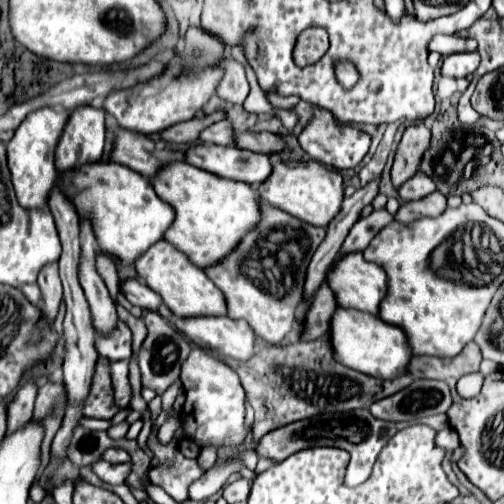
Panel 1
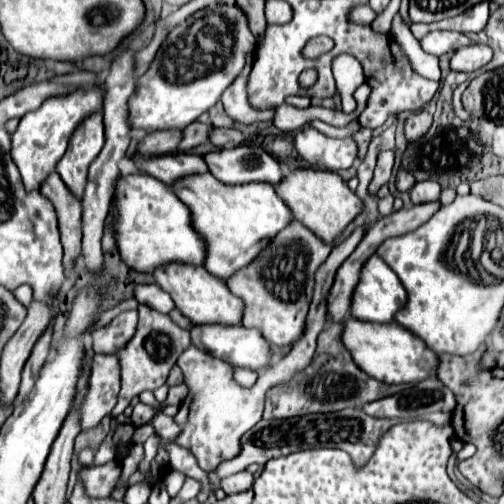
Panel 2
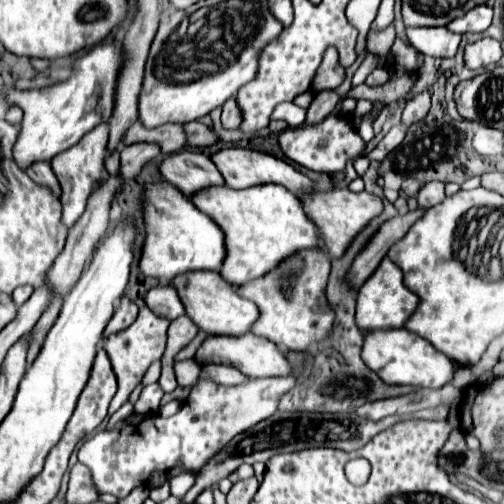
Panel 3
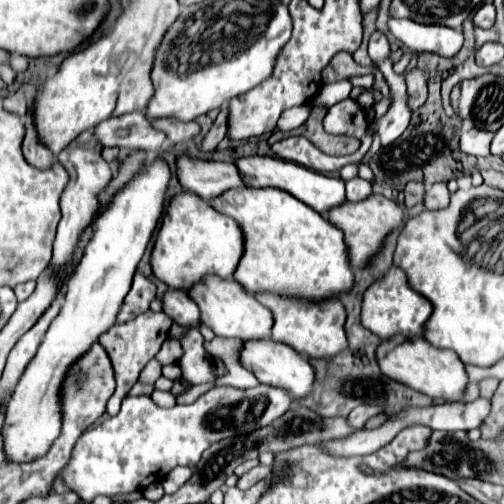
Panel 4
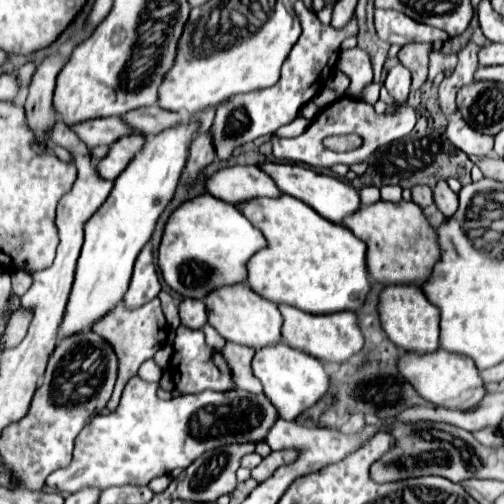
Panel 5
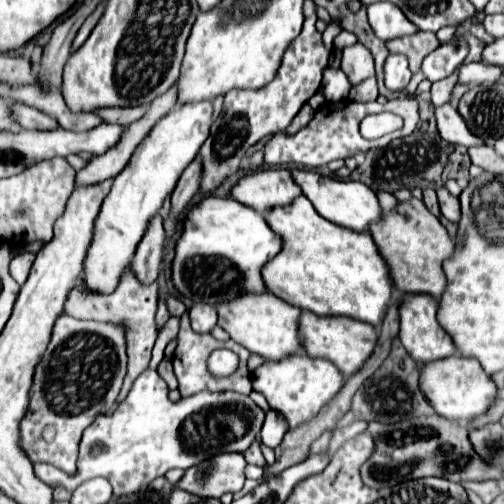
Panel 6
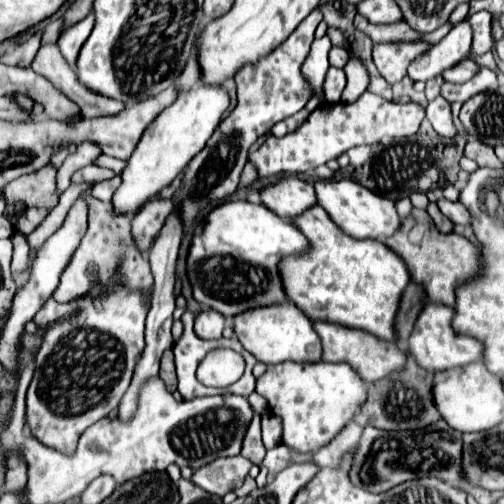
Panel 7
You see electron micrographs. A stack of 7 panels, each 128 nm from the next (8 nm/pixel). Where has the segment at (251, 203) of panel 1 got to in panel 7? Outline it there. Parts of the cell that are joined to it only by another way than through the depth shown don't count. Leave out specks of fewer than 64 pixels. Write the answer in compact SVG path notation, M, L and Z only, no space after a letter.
M316 206L304 212L300 220L292 220L312 244L308 256L288 256L280 264L284 292L310 320L336 322L348 328L366 330L382 340L394 340L394 316L400 296L410 282L404 262L382 242L356 240L344 234L328 214Z

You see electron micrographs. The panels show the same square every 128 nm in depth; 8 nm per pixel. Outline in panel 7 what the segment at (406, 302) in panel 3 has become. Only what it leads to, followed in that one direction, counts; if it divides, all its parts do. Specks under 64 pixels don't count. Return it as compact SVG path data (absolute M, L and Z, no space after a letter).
M426 302L424 308L420 310L420 314L414 322L414 330L408 338L408 350L422 368L426 368L430 372L438 372L438 370L466 366L470 362L482 360L482 344L470 336L456 334L450 326L452 318L454 318L454 308L448 308L444 304Z

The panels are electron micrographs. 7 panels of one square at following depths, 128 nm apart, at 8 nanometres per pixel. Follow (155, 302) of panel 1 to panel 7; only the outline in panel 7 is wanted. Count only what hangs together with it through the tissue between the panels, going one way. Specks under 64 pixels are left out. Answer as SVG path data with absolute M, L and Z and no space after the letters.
M212 308L200 310L196 314L194 320L194 332L200 338L208 338L208 340L216 340L222 338L222 330L224 330L224 316Z

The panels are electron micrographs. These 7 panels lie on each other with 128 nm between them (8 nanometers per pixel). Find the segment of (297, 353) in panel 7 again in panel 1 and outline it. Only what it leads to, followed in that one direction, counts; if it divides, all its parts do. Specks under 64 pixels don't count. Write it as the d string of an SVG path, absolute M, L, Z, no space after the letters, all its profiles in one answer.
M166 240L156 242L140 260L134 262L134 268L138 276L146 282L148 288L152 288L156 294L160 294L162 302L170 308L174 316L190 318L190 316L224 316L226 304L222 292L212 284L212 280L204 274L204 270L196 268L182 252L178 252L172 244Z

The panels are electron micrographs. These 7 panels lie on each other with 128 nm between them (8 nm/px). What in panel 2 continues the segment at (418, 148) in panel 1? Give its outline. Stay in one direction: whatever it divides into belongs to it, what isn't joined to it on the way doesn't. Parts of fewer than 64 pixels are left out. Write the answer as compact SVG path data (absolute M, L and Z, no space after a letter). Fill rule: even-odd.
M428 110L410 114L406 120L406 140L416 142L420 136L424 136L424 132L428 132L428 128L430 128L430 112ZM400 170L398 172L398 176L396 176L396 188L400 190L400 192L408 192L412 186L414 186L414 176L410 174L410 172L406 172L406 170Z

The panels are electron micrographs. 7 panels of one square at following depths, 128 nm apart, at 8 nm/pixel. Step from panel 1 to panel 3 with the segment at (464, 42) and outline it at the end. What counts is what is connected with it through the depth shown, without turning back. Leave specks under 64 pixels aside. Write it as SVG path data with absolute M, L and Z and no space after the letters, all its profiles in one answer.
M406 28L408 42L424 56L450 58L456 54L462 36L448 28Z

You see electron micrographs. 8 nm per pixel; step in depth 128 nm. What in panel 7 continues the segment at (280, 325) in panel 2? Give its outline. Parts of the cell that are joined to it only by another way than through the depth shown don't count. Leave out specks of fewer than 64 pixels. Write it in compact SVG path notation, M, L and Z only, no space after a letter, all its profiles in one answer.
M322 320L314 322L314 330L316 330L316 334L320 336L320 342L322 342L324 362L346 362L360 374L360 378L364 382L382 380L390 372L402 368L404 362L406 362L406 356L404 356L404 352L400 352L396 342L376 340L376 336L372 336L370 332L360 332L356 328L344 328L340 324L322 322Z

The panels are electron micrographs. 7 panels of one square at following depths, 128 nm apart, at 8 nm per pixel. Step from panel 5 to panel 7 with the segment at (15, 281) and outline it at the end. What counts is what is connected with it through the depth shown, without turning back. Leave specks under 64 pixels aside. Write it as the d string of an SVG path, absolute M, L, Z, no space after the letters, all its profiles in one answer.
M22 232L12 234L14 242L14 258L12 258L12 272L22 274L30 266L30 248L26 246L26 236Z

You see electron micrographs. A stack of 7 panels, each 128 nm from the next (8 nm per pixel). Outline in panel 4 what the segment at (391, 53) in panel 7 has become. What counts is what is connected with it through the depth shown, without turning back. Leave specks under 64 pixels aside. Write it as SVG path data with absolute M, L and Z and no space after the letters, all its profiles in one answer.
M392 74L386 80L392 88L394 102L392 102L390 110L380 120L374 120L374 130L380 134L382 146L392 144L410 124L410 110L406 106L406 80L404 80L404 76Z

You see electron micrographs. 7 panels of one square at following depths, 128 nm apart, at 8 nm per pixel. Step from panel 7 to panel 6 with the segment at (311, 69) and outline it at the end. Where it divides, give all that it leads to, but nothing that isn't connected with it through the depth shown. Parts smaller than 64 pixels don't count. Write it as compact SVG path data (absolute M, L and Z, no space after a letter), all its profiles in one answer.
M332 20L332 22L326 26L326 30L324 30L324 44L328 44L328 48L332 48L332 40L334 40L340 32L342 32L340 22Z

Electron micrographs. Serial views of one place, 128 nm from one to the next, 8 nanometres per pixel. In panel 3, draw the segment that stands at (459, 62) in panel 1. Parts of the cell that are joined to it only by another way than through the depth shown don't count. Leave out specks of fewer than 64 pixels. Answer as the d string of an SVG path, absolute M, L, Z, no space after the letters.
M482 38L464 48L464 64L470 70L496 64L502 58L502 48L494 38Z

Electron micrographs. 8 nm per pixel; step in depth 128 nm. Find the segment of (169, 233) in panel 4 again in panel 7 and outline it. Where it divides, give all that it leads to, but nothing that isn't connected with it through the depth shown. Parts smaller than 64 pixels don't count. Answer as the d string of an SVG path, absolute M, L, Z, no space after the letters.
M246 200L218 204L204 216L204 222L196 226L188 248L186 274L194 300L226 318L250 308L284 302L286 296L276 266L284 256L306 250L306 236L266 206Z

